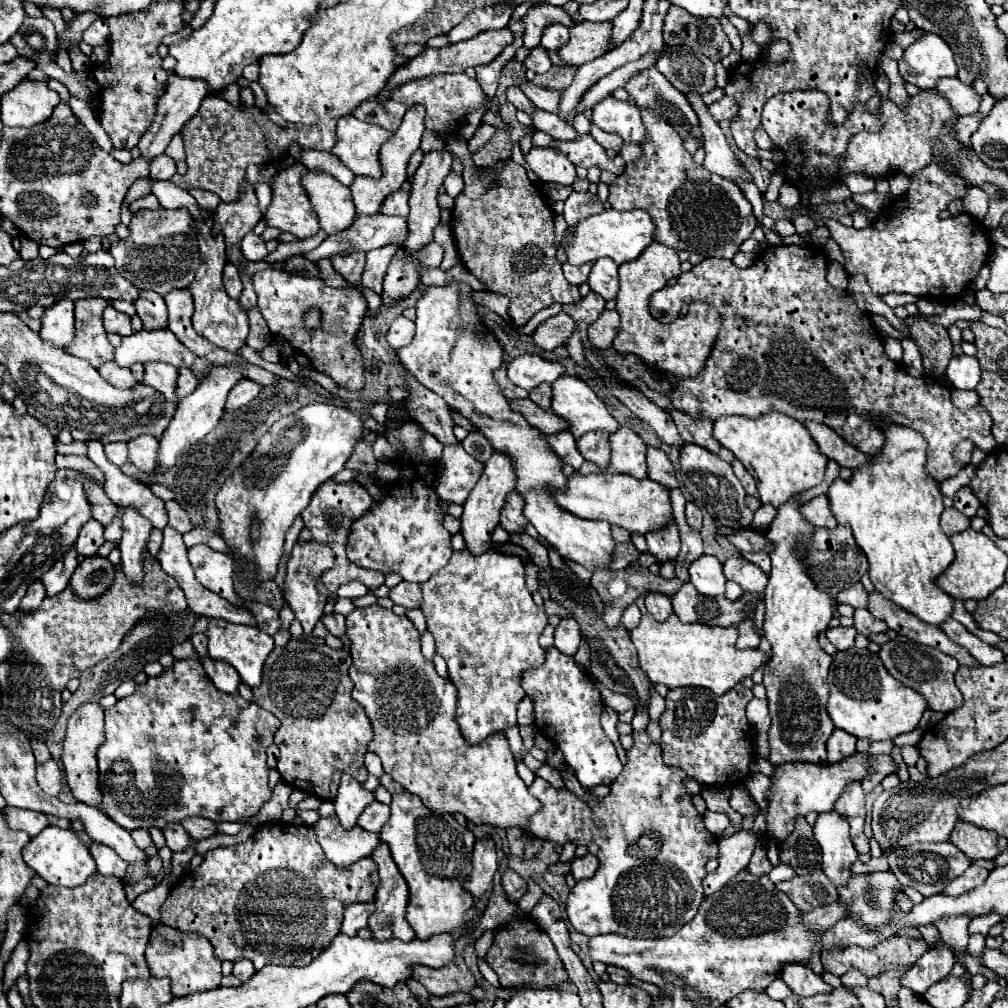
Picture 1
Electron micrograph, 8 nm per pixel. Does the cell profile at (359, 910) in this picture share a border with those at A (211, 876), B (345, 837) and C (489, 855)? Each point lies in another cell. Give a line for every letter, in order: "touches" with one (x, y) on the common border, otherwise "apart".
A: touches (350, 905)
B: apart
C: apart

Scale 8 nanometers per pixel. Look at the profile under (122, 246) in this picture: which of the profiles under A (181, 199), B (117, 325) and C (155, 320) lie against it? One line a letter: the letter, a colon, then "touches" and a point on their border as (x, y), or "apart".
A: touches (181, 207)
B: apart
C: touches (153, 290)

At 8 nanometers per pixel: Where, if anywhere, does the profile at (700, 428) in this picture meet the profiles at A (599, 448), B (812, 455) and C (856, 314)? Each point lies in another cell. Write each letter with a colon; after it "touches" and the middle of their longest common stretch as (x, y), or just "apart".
A: apart
B: touches (714, 437)
C: touches (697, 418)

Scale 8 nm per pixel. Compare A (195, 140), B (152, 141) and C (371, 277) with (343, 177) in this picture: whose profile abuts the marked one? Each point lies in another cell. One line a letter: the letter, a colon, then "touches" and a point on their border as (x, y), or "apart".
A: touches (316, 149)
B: apart
C: apart

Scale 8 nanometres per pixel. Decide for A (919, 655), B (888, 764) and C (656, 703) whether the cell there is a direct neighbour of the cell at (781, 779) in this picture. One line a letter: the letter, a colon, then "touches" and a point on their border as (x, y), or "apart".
A: apart
B: touches (870, 769)
C: apart

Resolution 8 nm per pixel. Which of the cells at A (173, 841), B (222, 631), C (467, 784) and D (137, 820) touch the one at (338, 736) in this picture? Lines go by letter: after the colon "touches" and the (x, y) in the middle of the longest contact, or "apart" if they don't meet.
A: apart
B: touches (262, 669)
C: touches (359, 702)
D: touches (271, 713)

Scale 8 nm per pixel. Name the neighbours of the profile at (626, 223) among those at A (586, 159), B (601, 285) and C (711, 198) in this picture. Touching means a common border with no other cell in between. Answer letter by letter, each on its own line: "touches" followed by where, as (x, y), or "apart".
A: apart
B: touches (608, 258)
C: touches (641, 209)

